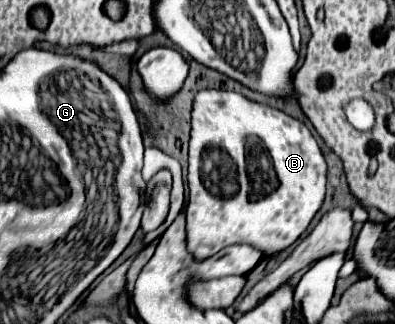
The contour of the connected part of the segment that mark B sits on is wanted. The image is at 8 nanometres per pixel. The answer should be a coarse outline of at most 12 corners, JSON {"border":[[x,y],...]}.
{"border":[[201,89],[187,251],[275,253],[325,197],[287,113]]}

